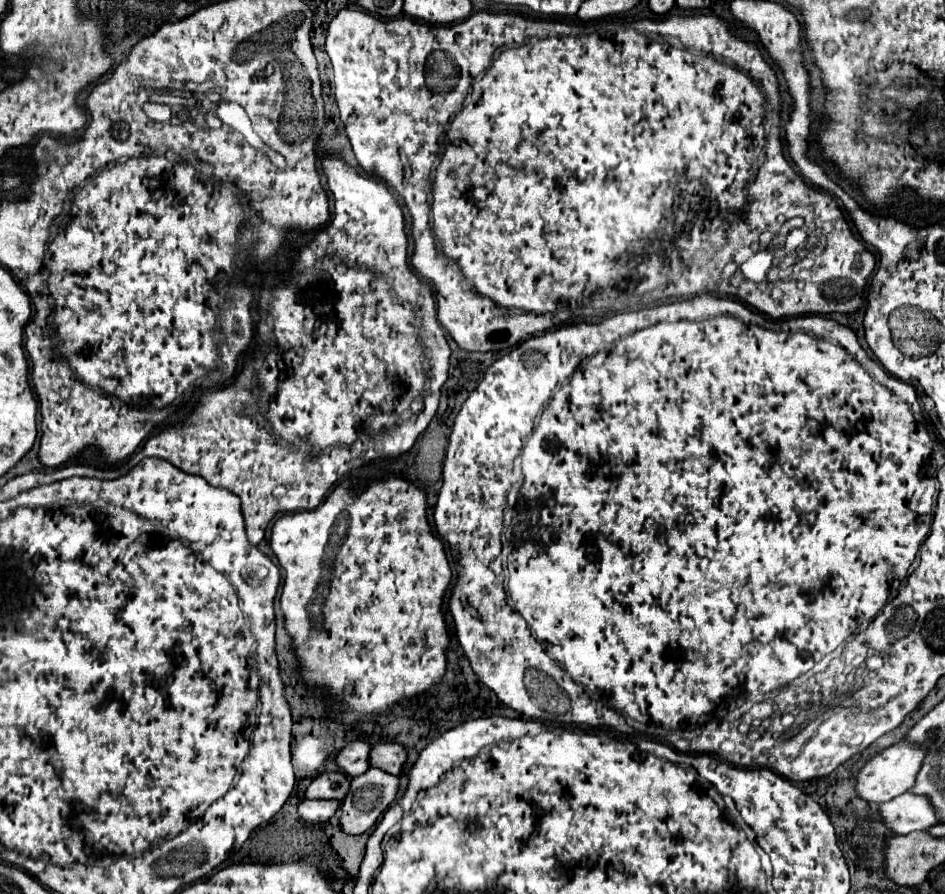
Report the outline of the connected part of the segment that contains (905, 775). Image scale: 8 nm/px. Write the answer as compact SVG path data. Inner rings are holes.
M902 740L902 742L886 748L884 752L876 754L874 758L870 758L864 764L864 768L856 776L854 788L856 788L858 798L868 802L868 804L882 804L882 802L892 800L894 796L904 794L906 790L912 788L924 756L926 756L926 744L922 744L922 748L914 748L914 744L906 744L906 740Z

